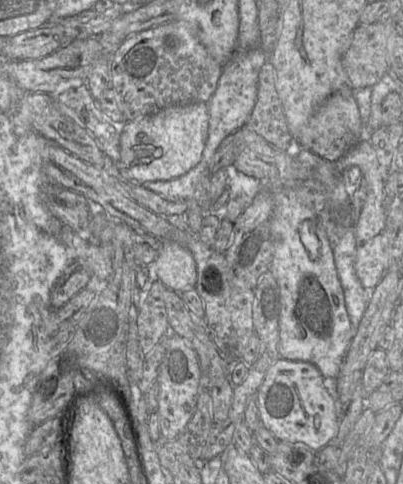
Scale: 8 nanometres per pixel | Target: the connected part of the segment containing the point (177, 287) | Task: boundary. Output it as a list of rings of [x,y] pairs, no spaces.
[[[162,241],[154,261],[159,280],[170,290],[178,293],[195,288],[197,265],[191,252],[173,241]]]

